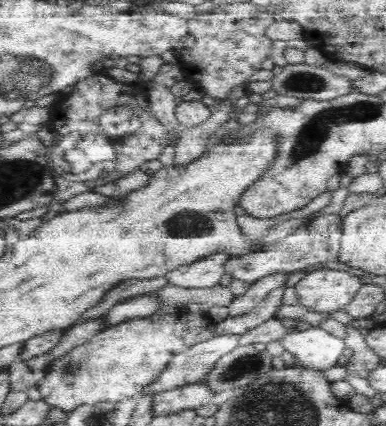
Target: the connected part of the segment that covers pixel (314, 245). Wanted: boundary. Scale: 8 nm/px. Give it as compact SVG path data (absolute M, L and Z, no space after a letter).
M322 214L308 225L301 225L264 251L253 253L254 255L230 256L224 265L225 274L232 277L233 281L242 281L252 285L266 276L278 273L289 275L299 270L309 270L323 262L336 260L342 221L338 222L338 215Z

